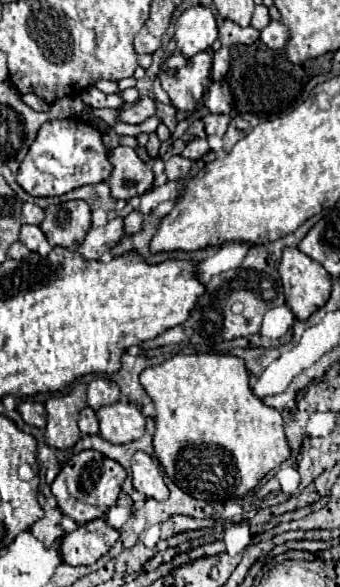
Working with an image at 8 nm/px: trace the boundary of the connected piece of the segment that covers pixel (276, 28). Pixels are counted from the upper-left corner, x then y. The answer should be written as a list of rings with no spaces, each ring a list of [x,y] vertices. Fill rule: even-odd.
[[[271,20],[271,24],[261,30],[261,40],[273,50],[281,50],[289,40],[289,28],[283,22]]]

